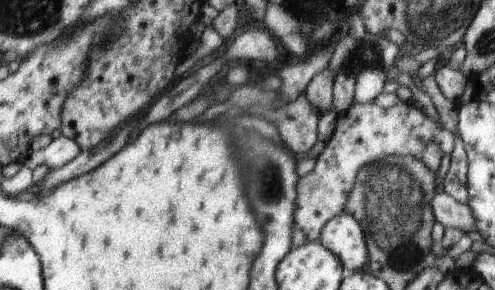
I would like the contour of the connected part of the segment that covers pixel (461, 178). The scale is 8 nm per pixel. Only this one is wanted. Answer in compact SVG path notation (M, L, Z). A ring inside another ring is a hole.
M460 135L454 136L454 150L450 154L450 168L448 168L448 173L441 182L443 183L444 191L452 195L458 202L467 203L469 201L467 192L467 154Z

